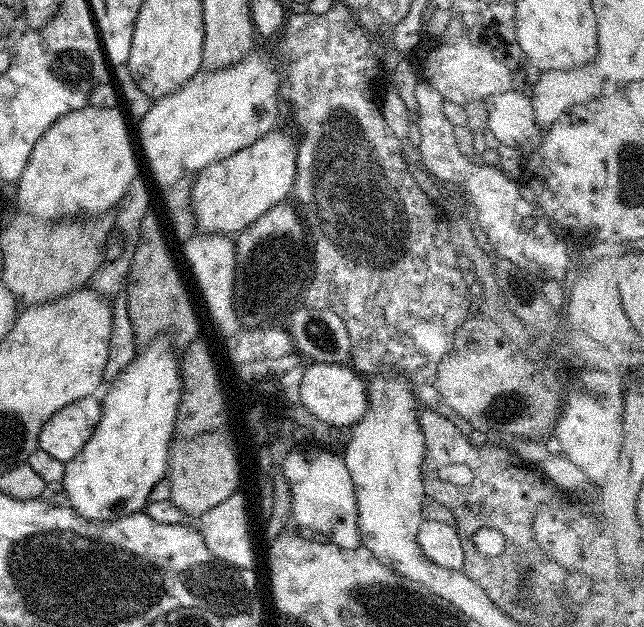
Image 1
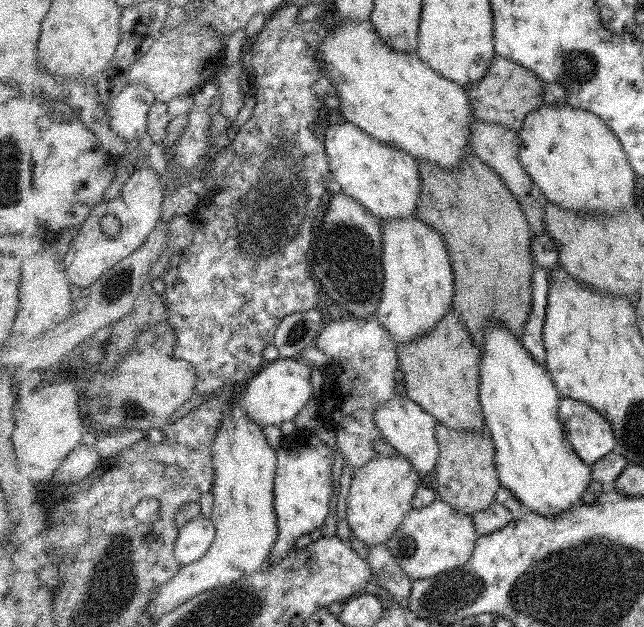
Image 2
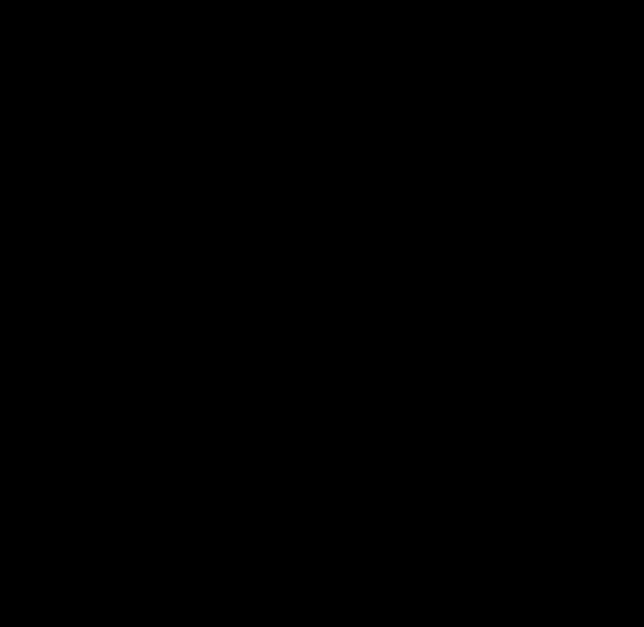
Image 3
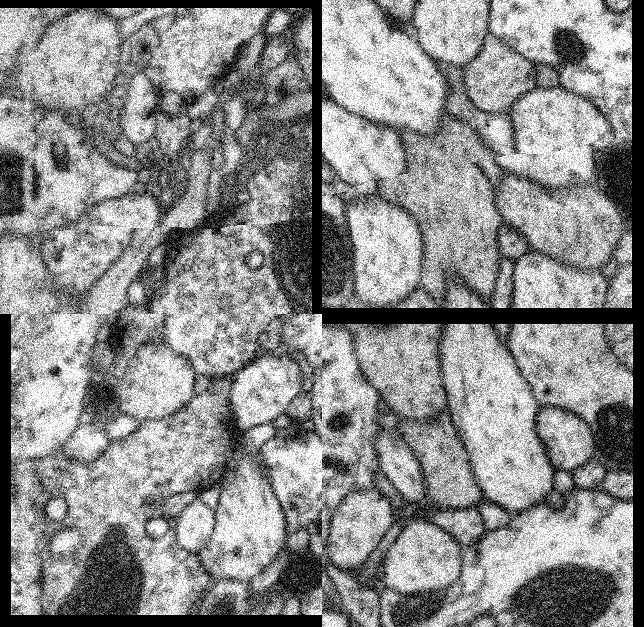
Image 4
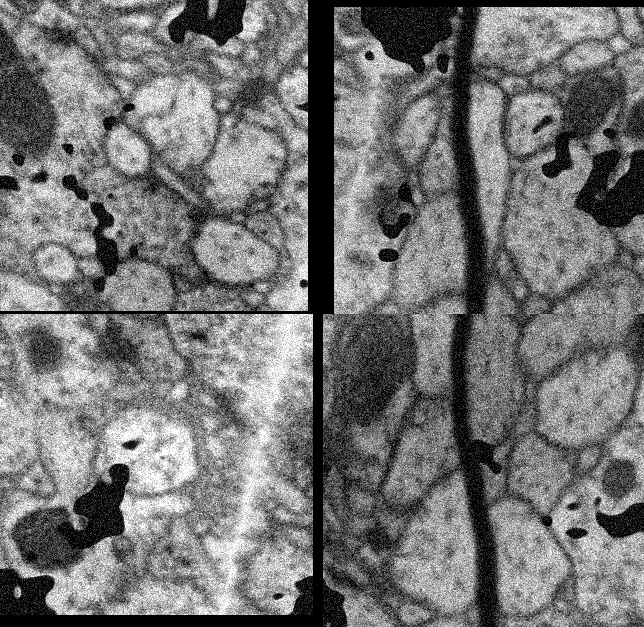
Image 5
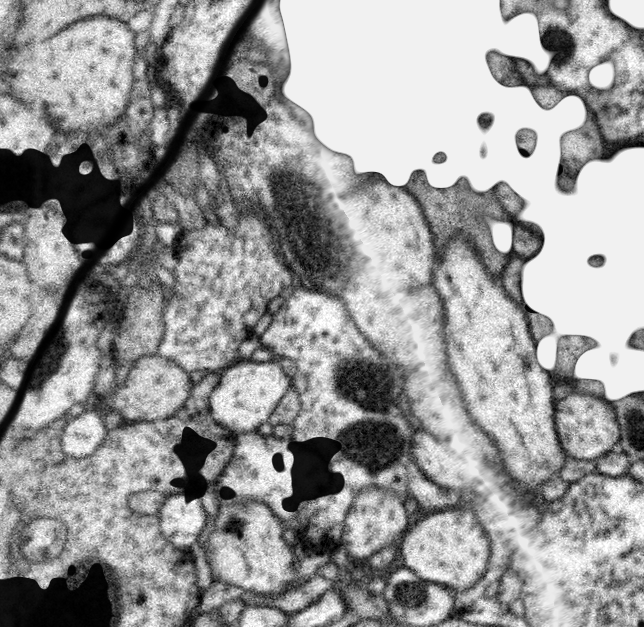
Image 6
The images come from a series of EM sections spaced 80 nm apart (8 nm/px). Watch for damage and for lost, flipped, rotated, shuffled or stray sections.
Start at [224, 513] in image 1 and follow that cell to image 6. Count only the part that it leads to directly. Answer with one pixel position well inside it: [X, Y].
[447, 547]

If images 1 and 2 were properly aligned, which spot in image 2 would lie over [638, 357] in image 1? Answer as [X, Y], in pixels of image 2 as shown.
[1, 356]

